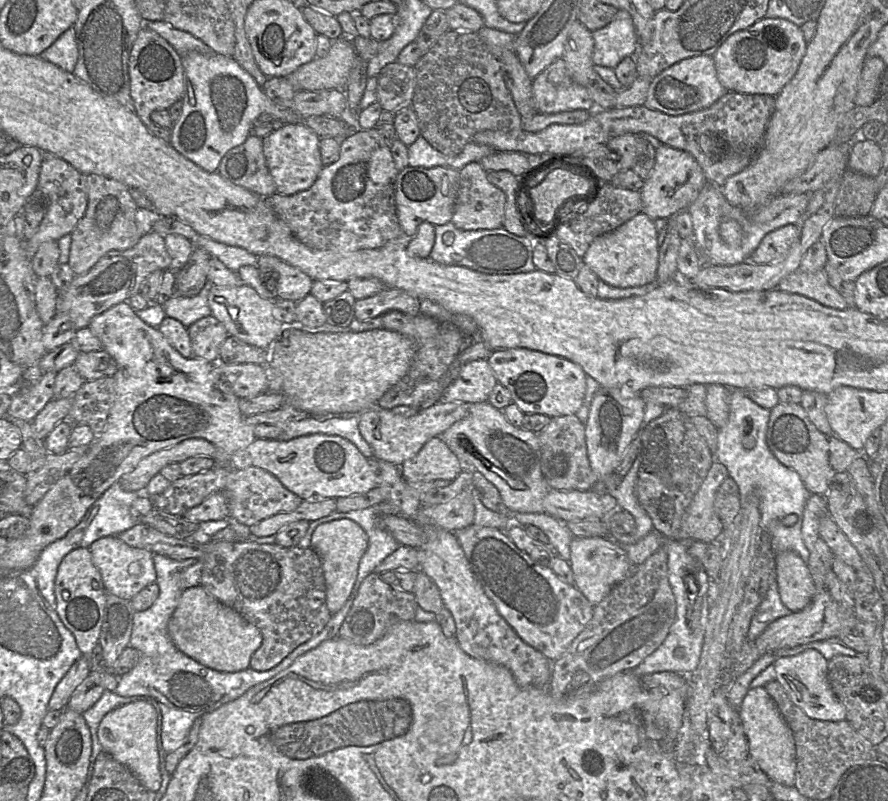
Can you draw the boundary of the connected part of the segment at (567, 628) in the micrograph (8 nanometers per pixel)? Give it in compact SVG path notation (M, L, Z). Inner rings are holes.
M472 524L453 532L471 568L499 614L527 644L554 662L570 647L593 617L594 606L573 584L562 581L548 563L538 562L520 550L503 530Z

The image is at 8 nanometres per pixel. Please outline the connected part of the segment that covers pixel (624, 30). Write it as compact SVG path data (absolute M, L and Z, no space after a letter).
M618 10L614 19L605 27L592 32L595 65L614 69L625 57L634 55L637 35L629 12Z

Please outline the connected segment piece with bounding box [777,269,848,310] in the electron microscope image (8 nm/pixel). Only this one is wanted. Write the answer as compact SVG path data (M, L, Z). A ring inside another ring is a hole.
M799 269L786 276L779 284L778 290L799 294L837 310L848 308L845 299L828 282L824 269L807 273Z

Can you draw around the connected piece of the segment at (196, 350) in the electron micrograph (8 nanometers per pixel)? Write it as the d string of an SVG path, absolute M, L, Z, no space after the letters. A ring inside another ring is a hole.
M209 315L189 326L188 332L194 357L218 362L220 346L229 336L225 326Z

